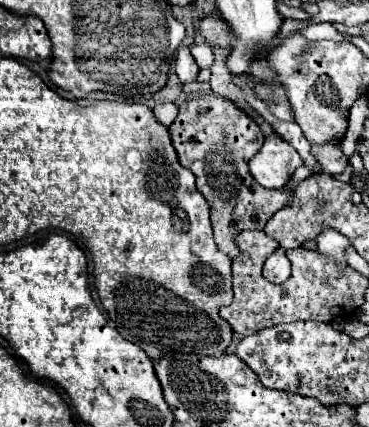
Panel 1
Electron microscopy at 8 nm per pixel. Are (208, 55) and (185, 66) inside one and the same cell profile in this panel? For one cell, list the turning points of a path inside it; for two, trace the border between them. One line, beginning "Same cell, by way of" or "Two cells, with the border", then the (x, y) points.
Two cells, with the border (189, 47), (190, 52), (192, 53), (194, 60), (196, 61), (196, 64), (198, 64), (198, 66), (201, 69)

